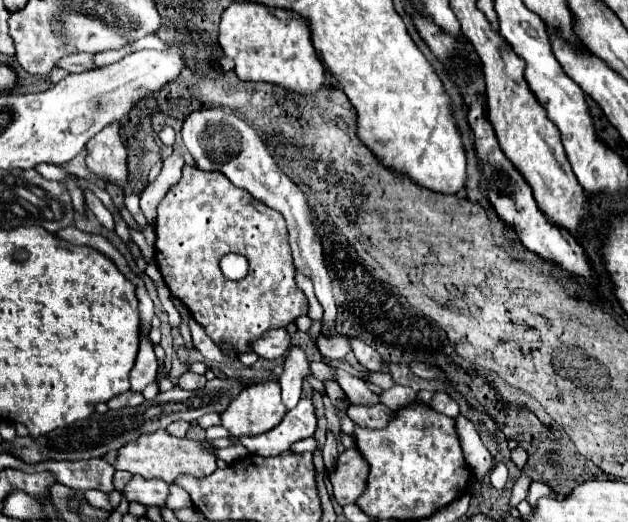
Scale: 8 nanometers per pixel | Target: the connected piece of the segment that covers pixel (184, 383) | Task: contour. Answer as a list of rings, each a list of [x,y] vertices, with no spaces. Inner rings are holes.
[[[187,371],[187,373],[183,373],[183,375],[179,377],[179,387],[183,387],[183,389],[205,387],[205,383],[207,383],[205,375],[197,375],[197,373],[191,373],[191,371]]]

